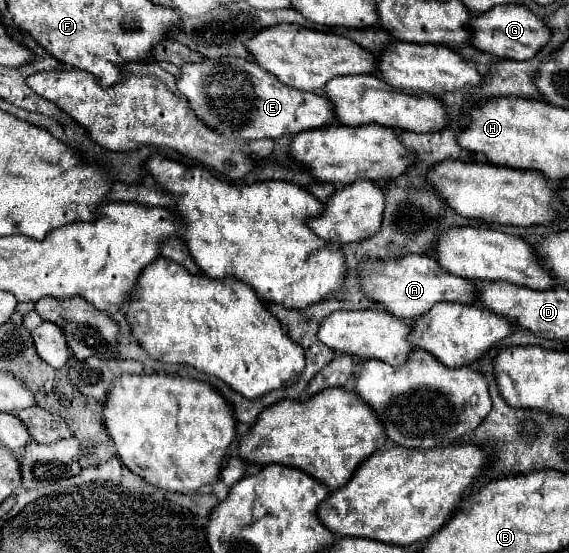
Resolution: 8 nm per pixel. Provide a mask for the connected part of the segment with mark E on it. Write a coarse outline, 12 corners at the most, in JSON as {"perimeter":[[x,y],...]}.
{"perimeter":[[238,57],[184,65],[178,89],[226,137],[280,139],[336,123]]}

